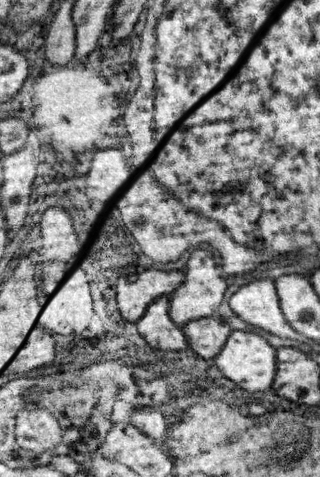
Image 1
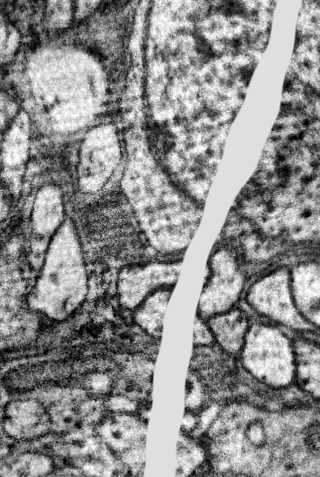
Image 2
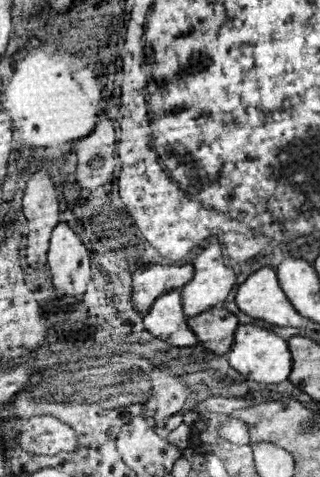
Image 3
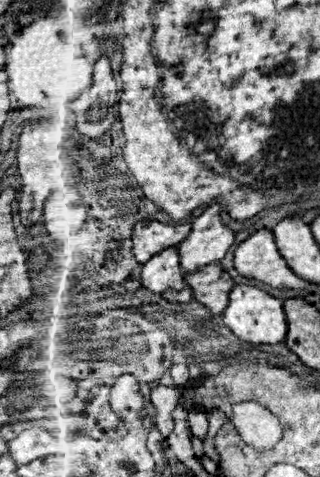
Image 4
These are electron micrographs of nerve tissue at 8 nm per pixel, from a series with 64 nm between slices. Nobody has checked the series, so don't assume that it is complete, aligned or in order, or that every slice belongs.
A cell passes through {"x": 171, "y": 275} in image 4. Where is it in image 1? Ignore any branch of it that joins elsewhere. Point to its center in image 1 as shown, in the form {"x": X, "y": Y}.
{"x": 157, "y": 328}

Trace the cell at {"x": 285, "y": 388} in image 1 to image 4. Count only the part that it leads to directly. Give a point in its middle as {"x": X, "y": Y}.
{"x": 309, "y": 333}

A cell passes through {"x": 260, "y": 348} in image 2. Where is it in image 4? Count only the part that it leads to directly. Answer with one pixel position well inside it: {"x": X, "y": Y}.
{"x": 256, "y": 317}

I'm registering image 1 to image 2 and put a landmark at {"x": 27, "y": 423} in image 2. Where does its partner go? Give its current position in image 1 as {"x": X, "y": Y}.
{"x": 41, "y": 436}

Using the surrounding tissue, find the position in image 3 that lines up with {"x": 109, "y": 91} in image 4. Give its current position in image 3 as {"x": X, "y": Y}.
{"x": 109, "y": 136}

